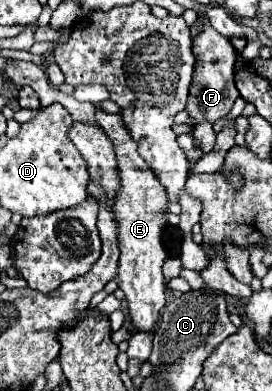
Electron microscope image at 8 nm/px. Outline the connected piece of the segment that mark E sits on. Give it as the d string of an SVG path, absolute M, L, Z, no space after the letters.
M100 103L96 107L96 125L108 135L114 145L118 159L118 175L120 187L116 191L114 205L114 221L118 223L118 247L120 247L120 265L118 265L118 287L126 293L132 325L140 331L152 331L158 325L160 311L166 305L166 285L162 275L162 265L166 261L166 249L162 245L162 231L168 225L164 217L168 209L168 193L164 185L158 181L156 173L148 167L148 163L138 155L138 145L130 137L122 115L104 113Z

